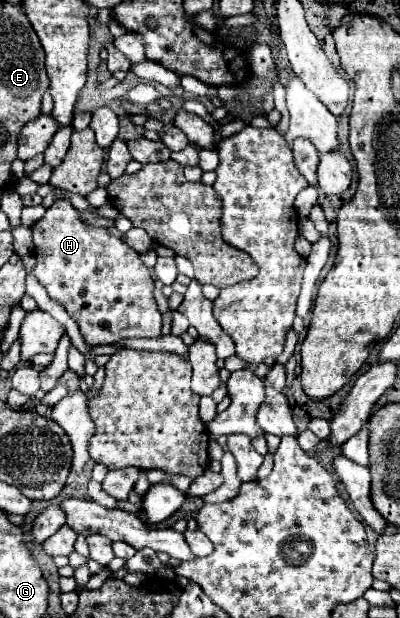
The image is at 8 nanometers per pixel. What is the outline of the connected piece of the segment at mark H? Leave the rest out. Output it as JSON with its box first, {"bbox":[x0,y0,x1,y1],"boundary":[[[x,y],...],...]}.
{"bbox":[30,199,162,347],"boundary":[[[56,199],[30,231],[38,261],[32,273],[48,295],[78,323],[86,343],[96,347],[118,339],[160,335],[162,315],[158,313],[152,293],[152,271],[134,249],[124,245],[118,237],[112,237],[106,229],[84,225],[66,199]]]}

